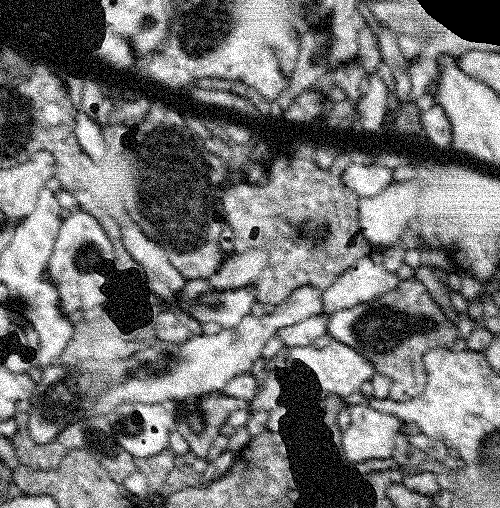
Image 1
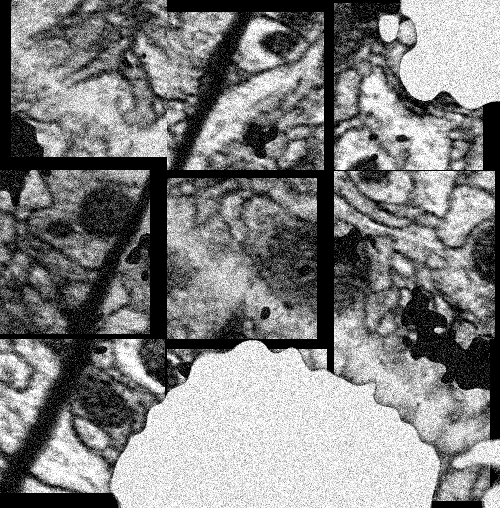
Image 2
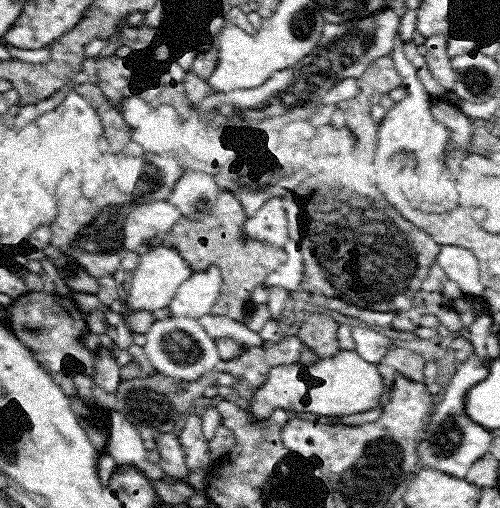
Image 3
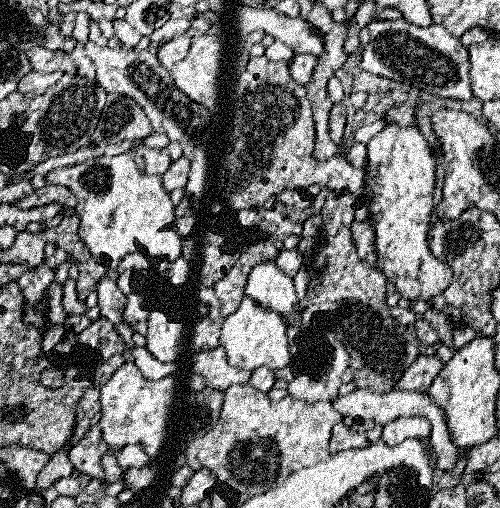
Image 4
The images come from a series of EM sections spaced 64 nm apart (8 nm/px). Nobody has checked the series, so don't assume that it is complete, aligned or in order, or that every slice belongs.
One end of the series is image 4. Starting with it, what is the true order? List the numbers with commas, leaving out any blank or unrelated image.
4, 3, 1, 2

